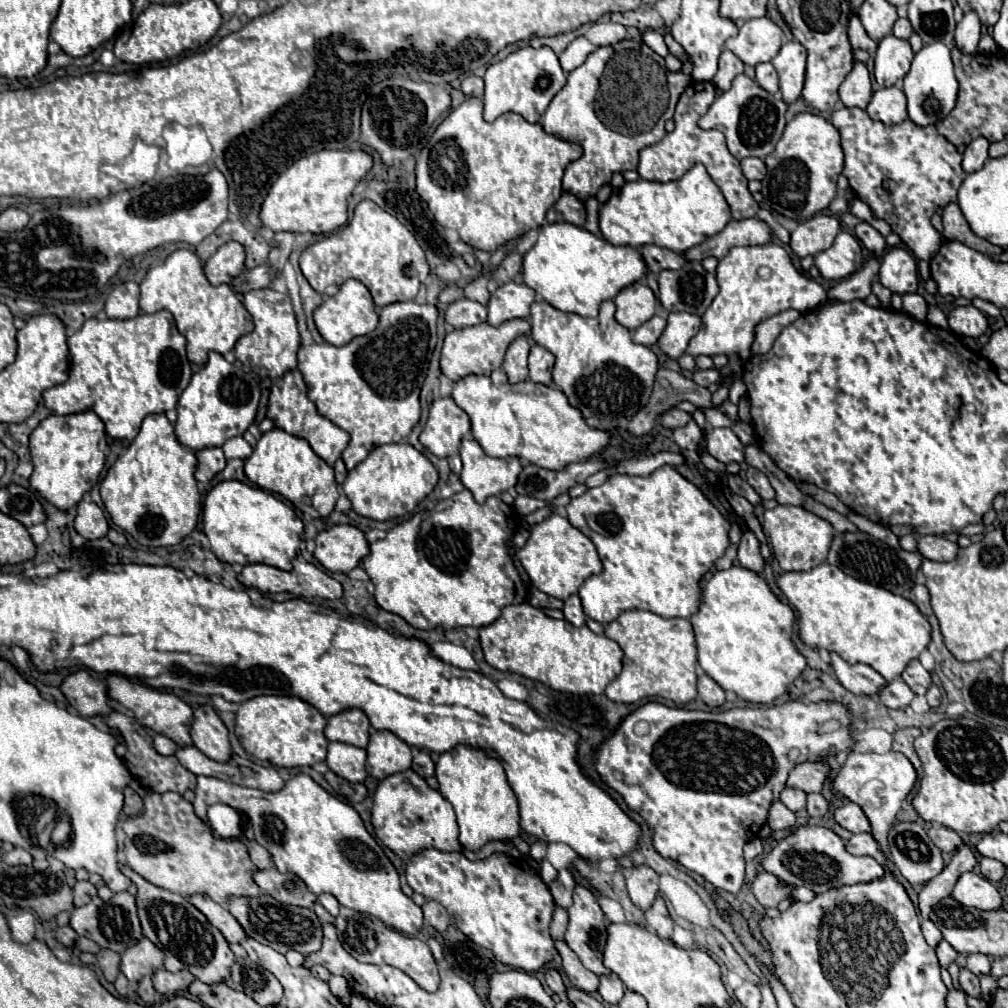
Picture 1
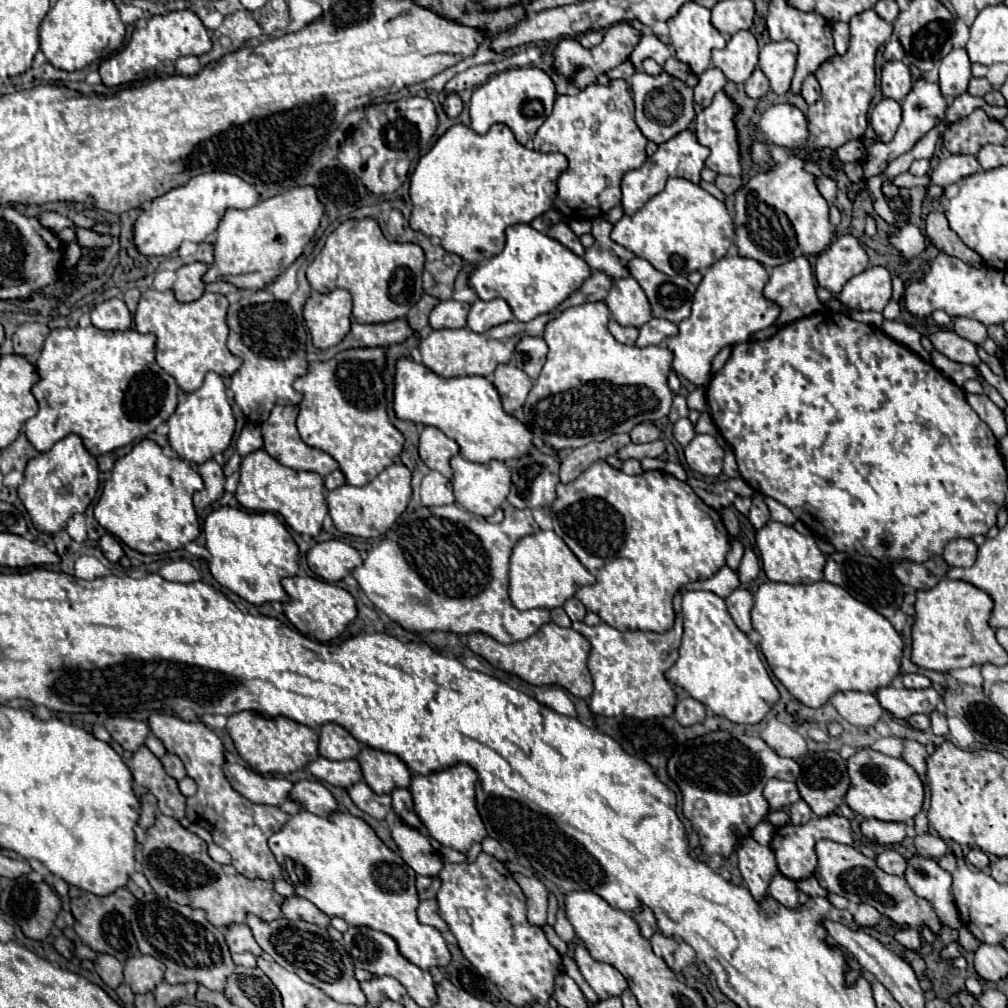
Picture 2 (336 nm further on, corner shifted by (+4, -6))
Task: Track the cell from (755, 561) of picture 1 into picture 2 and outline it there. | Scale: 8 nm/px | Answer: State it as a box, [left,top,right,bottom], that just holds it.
[727,588,753,632]

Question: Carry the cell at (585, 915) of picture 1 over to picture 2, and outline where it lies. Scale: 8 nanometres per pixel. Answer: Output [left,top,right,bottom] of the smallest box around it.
[573,944,627,998]

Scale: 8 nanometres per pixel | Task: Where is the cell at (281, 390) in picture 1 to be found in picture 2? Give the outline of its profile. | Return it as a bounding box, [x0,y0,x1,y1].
[263,404,339,476]

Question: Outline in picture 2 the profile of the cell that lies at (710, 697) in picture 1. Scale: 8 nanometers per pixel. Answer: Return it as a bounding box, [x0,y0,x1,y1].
[675,696,705,726]

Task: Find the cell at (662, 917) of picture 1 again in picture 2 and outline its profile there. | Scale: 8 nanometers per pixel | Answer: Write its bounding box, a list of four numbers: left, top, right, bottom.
[649,932,677,966]

